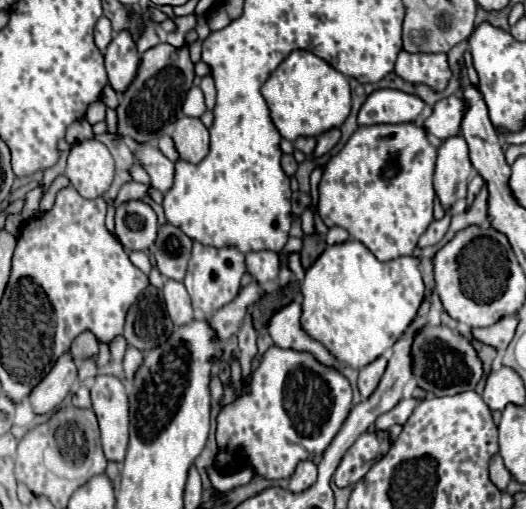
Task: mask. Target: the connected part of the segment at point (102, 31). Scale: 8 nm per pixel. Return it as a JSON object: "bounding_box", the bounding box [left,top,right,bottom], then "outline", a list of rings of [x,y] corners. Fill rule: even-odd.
{"bounding_box":[95,16,113,52],"outline":[[[101,16],[101,18],[99,18],[99,22],[97,22],[97,26],[95,26],[95,44],[99,46],[99,50],[101,50],[101,52],[105,52],[107,44],[111,42],[111,38],[113,38],[111,22],[109,22],[109,18]]]}

